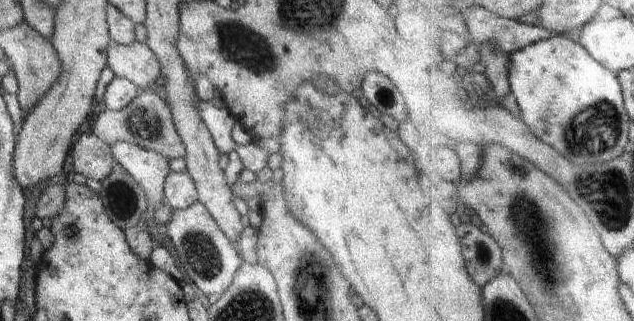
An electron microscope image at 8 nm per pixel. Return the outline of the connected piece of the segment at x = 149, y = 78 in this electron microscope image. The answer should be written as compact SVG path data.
M111 39L107 53L108 66L113 73L133 82L138 88L149 90L162 73L159 61L147 43L135 40L123 45Z

